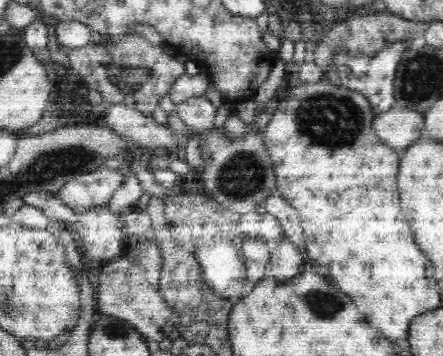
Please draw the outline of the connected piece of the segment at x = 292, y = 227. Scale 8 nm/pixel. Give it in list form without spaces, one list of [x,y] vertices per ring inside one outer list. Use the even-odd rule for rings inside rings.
[[[274,194],[269,196],[265,200],[266,212],[272,214],[282,226],[284,232],[284,238],[293,241],[301,251],[305,251],[305,236],[303,236],[303,224],[301,224],[301,218],[299,218],[299,212],[297,209],[291,206],[291,203]]]

